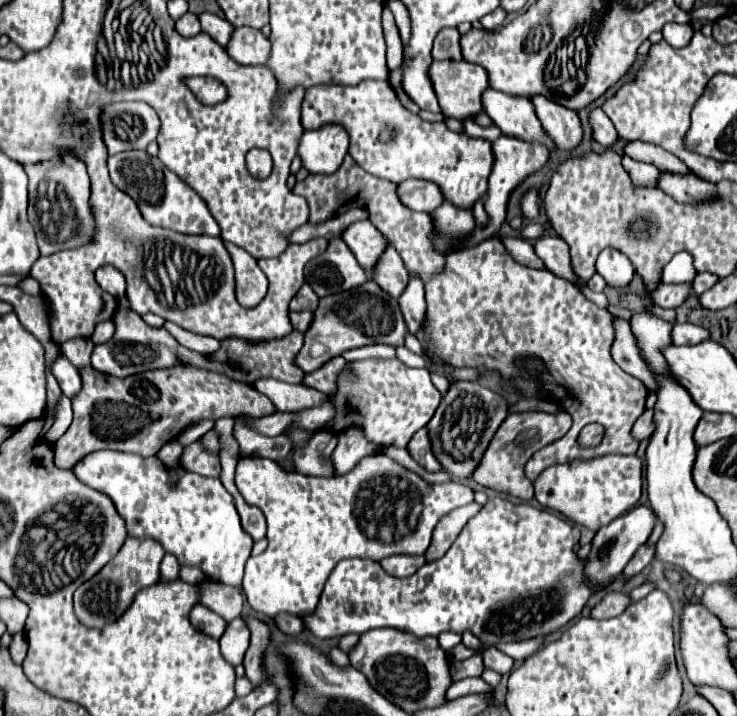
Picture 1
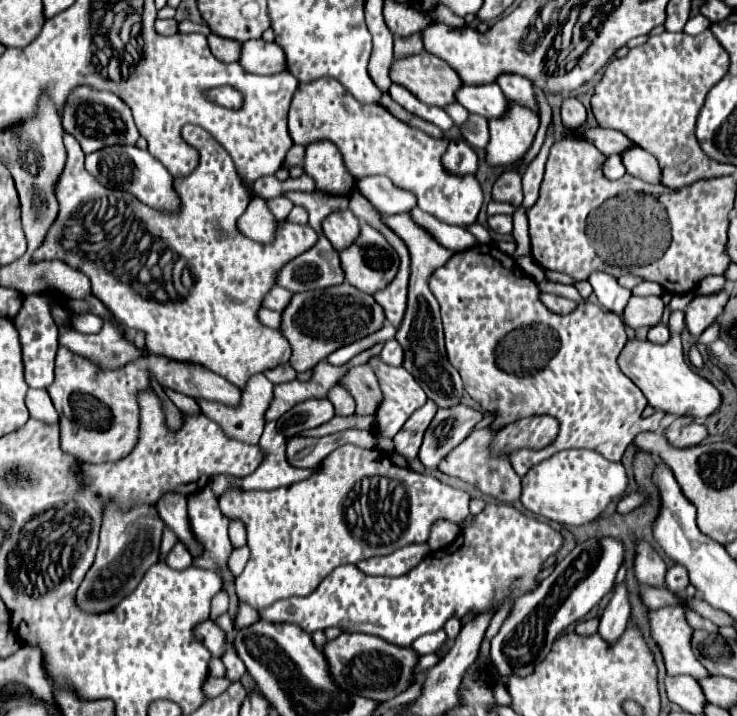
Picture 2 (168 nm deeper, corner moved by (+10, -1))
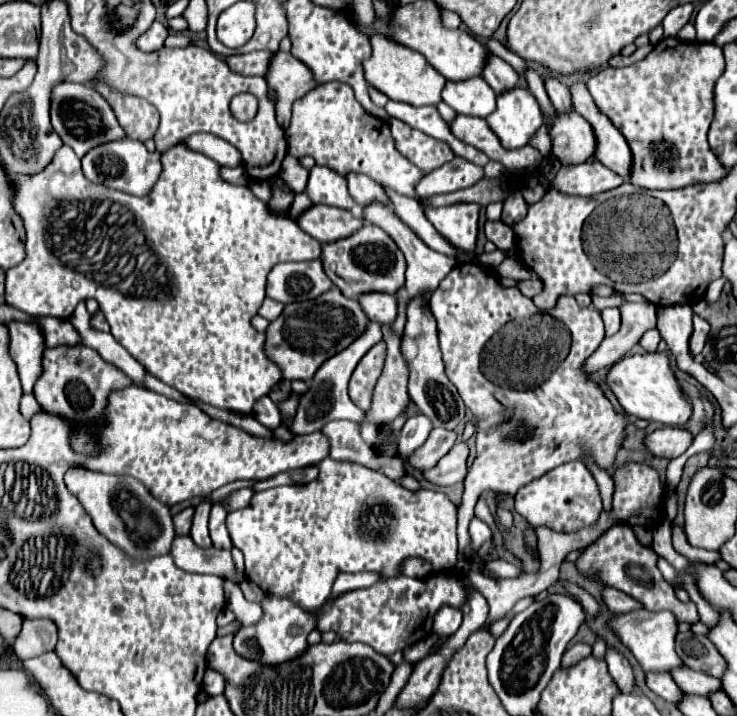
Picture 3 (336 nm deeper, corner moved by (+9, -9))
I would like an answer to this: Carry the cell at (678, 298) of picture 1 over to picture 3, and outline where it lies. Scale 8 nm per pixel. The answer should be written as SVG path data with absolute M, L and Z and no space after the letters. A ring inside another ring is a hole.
M624 303L620 305L622 327L614 337L608 337L586 359L582 371L592 375L604 367L620 361L644 335L644 331L656 327L656 307L652 303Z

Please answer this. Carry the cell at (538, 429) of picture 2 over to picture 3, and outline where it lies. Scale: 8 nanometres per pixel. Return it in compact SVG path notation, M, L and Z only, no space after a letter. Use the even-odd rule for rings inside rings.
M456 443L450 449L450 453L446 453L438 461L436 467L424 471L422 475L426 481L440 485L440 487L460 483L466 477L466 459L468 459L468 447L464 443Z

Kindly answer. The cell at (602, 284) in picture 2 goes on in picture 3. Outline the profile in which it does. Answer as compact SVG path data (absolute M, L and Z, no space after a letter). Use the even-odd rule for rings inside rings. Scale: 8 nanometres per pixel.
M604 309L602 311L602 321L604 321L606 337L618 333L618 329L620 329L620 311L618 309Z

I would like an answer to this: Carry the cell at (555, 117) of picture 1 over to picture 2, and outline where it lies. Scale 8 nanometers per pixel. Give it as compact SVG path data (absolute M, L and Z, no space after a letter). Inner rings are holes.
M501 75L497 79L497 83L499 83L499 87L505 93L505 97L511 103L517 103L517 105L529 107L533 111L539 111L535 89L533 89L533 85L525 77L521 77L521 75Z

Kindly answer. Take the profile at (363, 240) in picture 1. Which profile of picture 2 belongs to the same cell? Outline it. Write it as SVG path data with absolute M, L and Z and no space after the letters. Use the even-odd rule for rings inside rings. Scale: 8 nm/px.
M347 209L341 213L333 213L323 221L323 231L325 237L331 241L331 245L341 251L341 247L349 247L353 239L357 239L359 231L359 221L357 217Z

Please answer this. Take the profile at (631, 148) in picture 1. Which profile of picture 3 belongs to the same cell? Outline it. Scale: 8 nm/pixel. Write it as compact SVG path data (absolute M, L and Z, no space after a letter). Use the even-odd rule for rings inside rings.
M562 111L550 117L552 153L562 165L584 163L594 157L596 139L592 127L576 111Z

